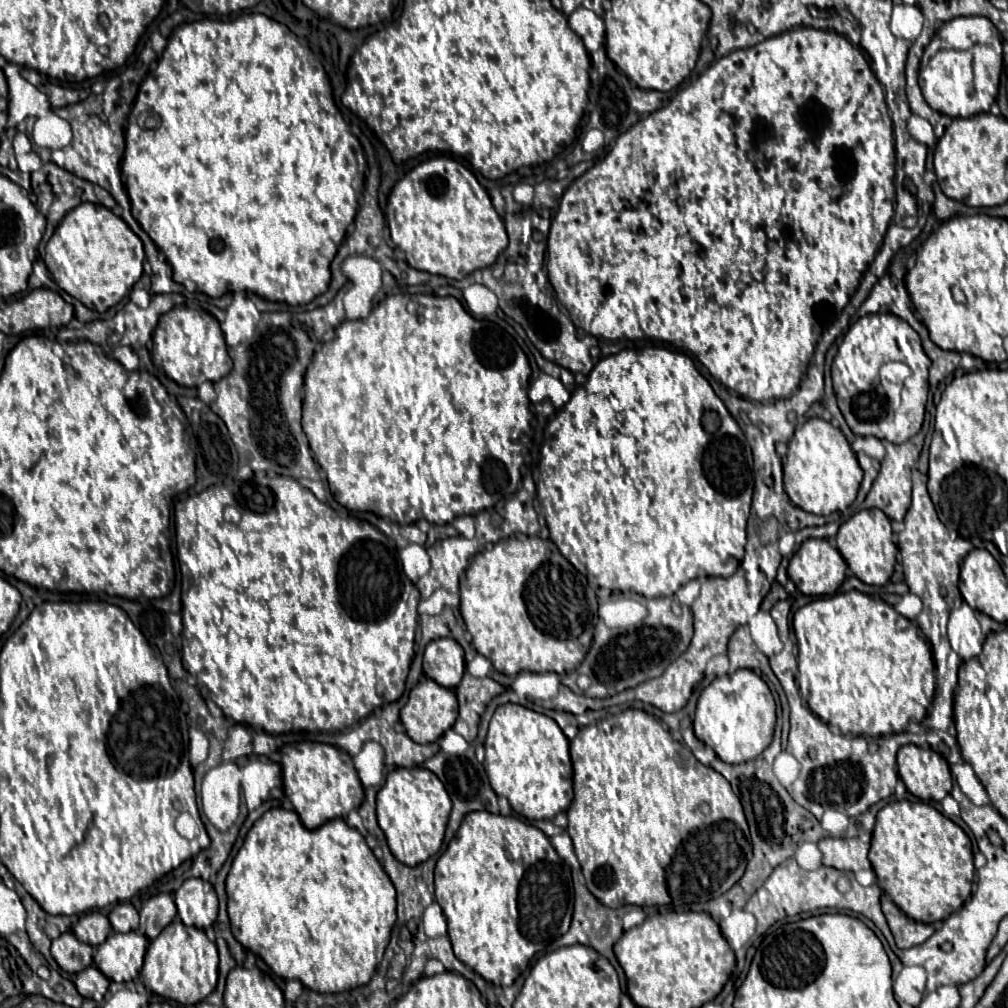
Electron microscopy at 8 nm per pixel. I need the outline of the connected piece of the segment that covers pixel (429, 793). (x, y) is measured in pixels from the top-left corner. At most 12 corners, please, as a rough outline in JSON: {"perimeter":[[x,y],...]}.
{"perimeter":[[395,768],[377,792],[377,820],[397,860],[417,866],[451,814],[427,768]]}

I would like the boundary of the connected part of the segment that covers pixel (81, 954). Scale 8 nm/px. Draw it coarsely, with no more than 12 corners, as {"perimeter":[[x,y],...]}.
{"perimeter":[[71,932],[53,940],[51,956],[71,974],[93,964],[93,948]]}

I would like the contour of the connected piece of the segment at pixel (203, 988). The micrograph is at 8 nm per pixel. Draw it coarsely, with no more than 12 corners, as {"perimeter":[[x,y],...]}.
{"perimeter":[[175,918],[149,942],[147,990],[183,1006],[215,990],[217,946]]}

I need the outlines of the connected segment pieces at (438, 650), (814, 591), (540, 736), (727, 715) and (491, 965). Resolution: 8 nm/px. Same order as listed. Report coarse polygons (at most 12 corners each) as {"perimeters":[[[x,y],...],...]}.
{"perimeters":[[[433,640],[423,672],[457,688],[465,658],[457,640]],[[809,538],[787,574],[803,594],[831,596],[847,564],[827,540]],[[501,704],[485,740],[497,796],[527,820],[573,800],[557,722]],[[753,670],[715,678],[695,736],[727,764],[773,738],[775,700]],[[469,812],[437,860],[457,960],[511,986],[569,930],[539,828]]]}

